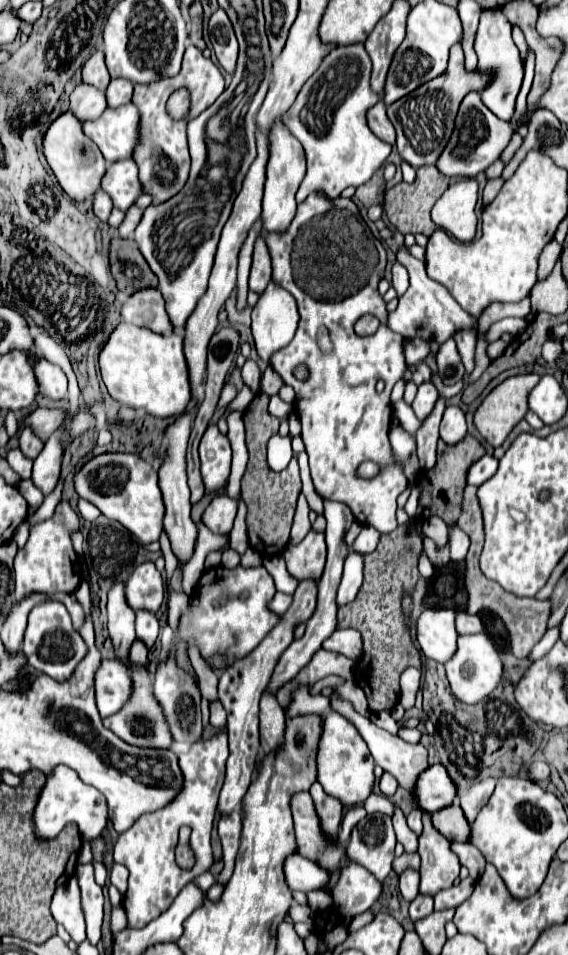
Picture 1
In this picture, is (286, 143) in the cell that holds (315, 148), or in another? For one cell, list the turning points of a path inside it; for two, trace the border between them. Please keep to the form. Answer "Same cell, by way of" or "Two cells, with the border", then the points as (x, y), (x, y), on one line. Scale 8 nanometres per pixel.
Two cells, with the border (281, 119), (284, 126), (290, 131), (290, 134), (293, 134), (300, 141), (306, 155), (307, 171), (295, 197), (297, 203)

